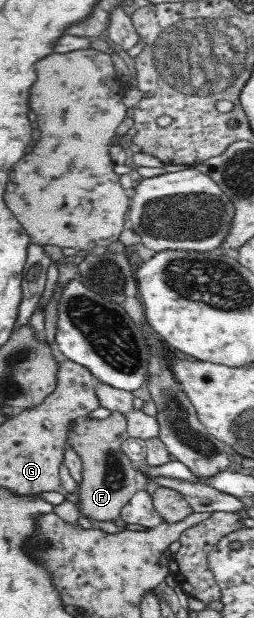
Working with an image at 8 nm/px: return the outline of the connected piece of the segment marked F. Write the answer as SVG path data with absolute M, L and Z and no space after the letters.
M112 412L107 419L76 418L75 426L68 429L69 443L81 457L82 482L78 485L80 501L78 509L90 521L114 521L120 517L121 509L139 491L136 485L138 470L132 467L132 460L122 450L122 443L129 438L126 418L119 412Z

